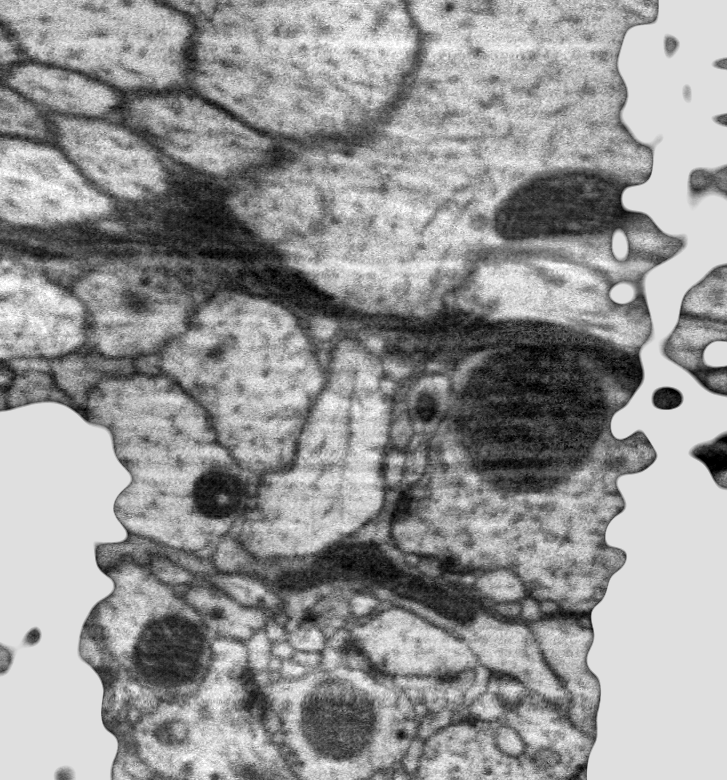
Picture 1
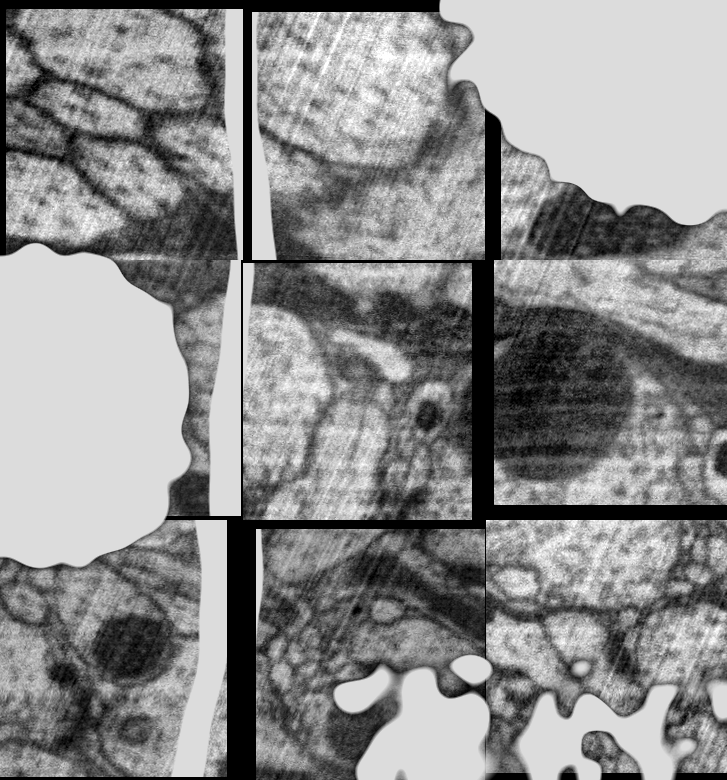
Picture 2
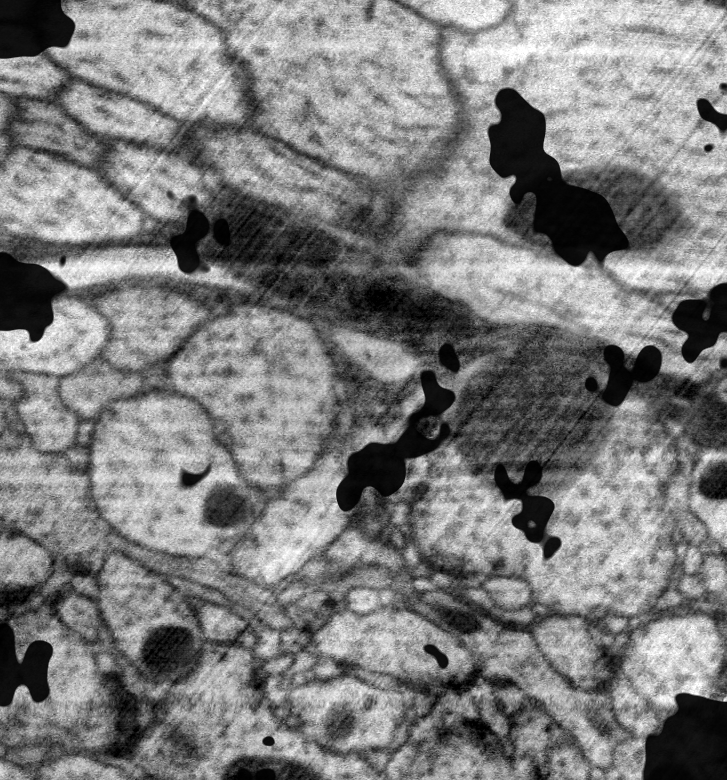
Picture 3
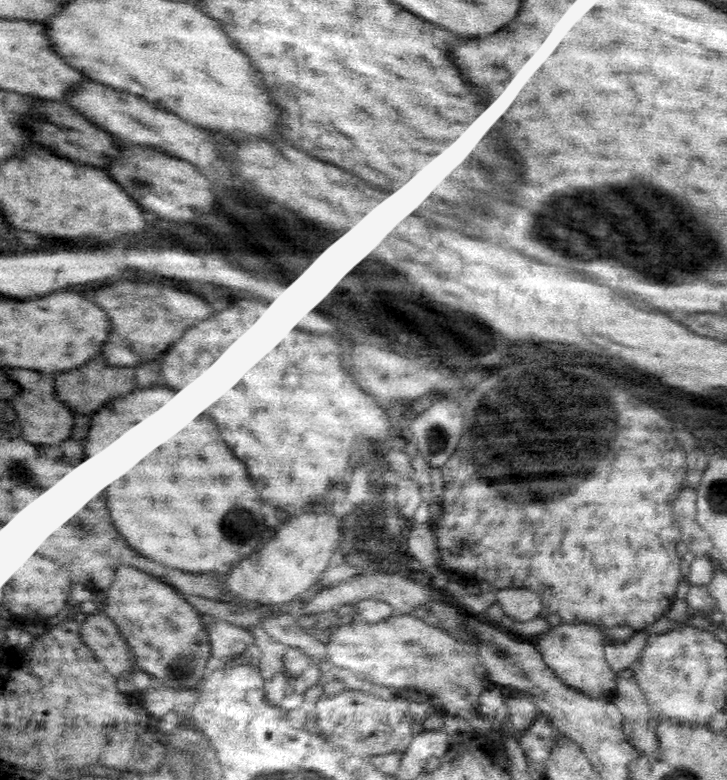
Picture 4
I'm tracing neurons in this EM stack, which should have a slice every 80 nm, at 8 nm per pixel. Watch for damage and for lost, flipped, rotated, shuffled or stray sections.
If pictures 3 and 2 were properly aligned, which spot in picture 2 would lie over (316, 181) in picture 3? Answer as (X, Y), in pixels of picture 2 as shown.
(342, 193)

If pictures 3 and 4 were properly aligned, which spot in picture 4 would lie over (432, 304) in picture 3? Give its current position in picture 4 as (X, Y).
(444, 317)

